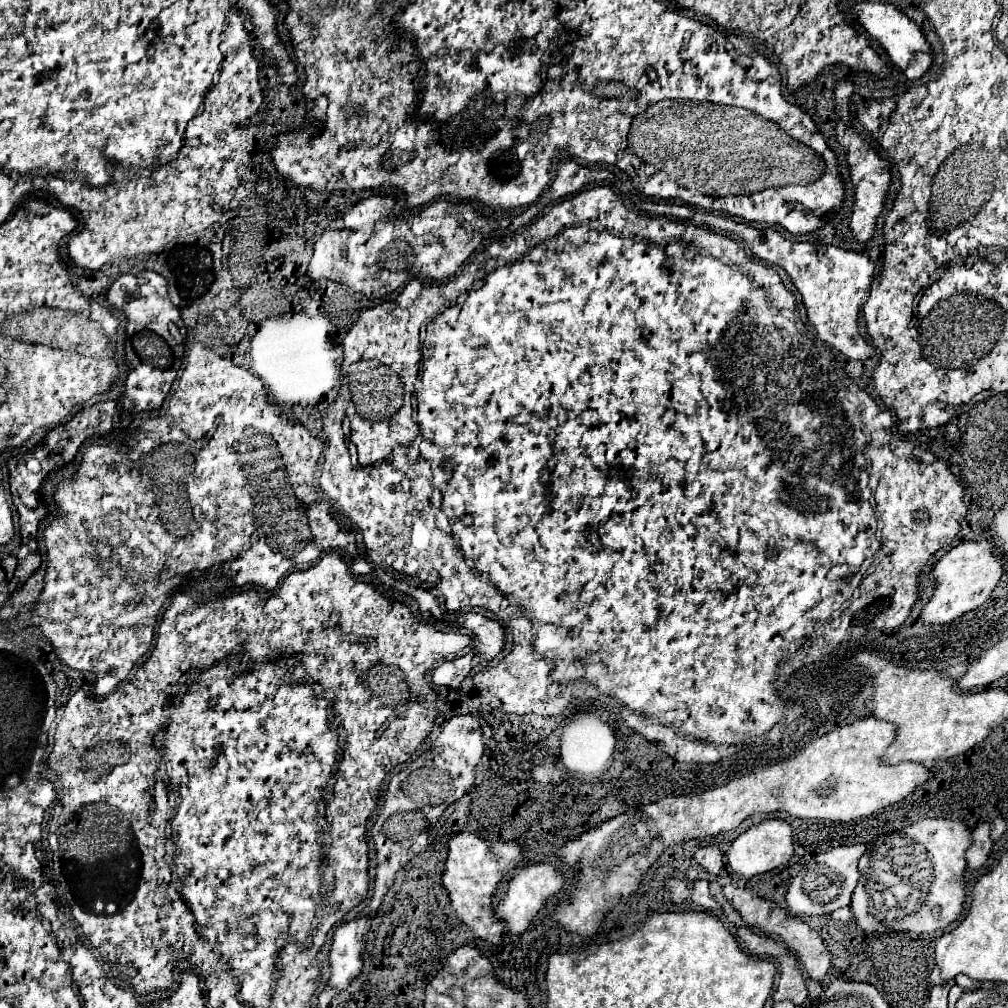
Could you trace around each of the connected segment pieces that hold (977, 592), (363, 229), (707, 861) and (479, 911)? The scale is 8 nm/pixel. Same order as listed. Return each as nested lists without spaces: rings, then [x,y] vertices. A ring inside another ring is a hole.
[[[987,540],[961,542],[959,546],[943,554],[933,564],[929,572],[933,580],[933,592],[921,610],[921,622],[923,624],[943,624],[943,622],[951,622],[959,618],[961,614],[969,610],[975,610],[977,606],[989,600],[1001,574],[1003,574],[1003,568],[993,550],[993,542],[987,542]]]
[[[371,196],[357,202],[315,238],[307,274],[313,280],[329,278],[341,282],[367,298],[381,298],[413,280],[413,276],[437,282],[453,276],[484,239],[482,231],[497,228],[497,220],[475,214],[469,204],[439,200],[415,216],[405,216],[395,214],[393,198]]]
[[[705,846],[705,848],[699,848],[695,854],[693,854],[695,862],[701,864],[711,876],[717,876],[723,868],[723,854],[717,846]]]
[[[461,832],[449,838],[445,870],[441,878],[443,888],[449,894],[449,900],[457,918],[465,922],[479,938],[495,940],[495,944],[501,944],[505,924],[499,922],[499,918],[493,912],[491,894],[495,892],[499,880],[503,880],[503,876],[521,862],[523,862],[521,846],[517,842],[487,842],[467,832]]]

